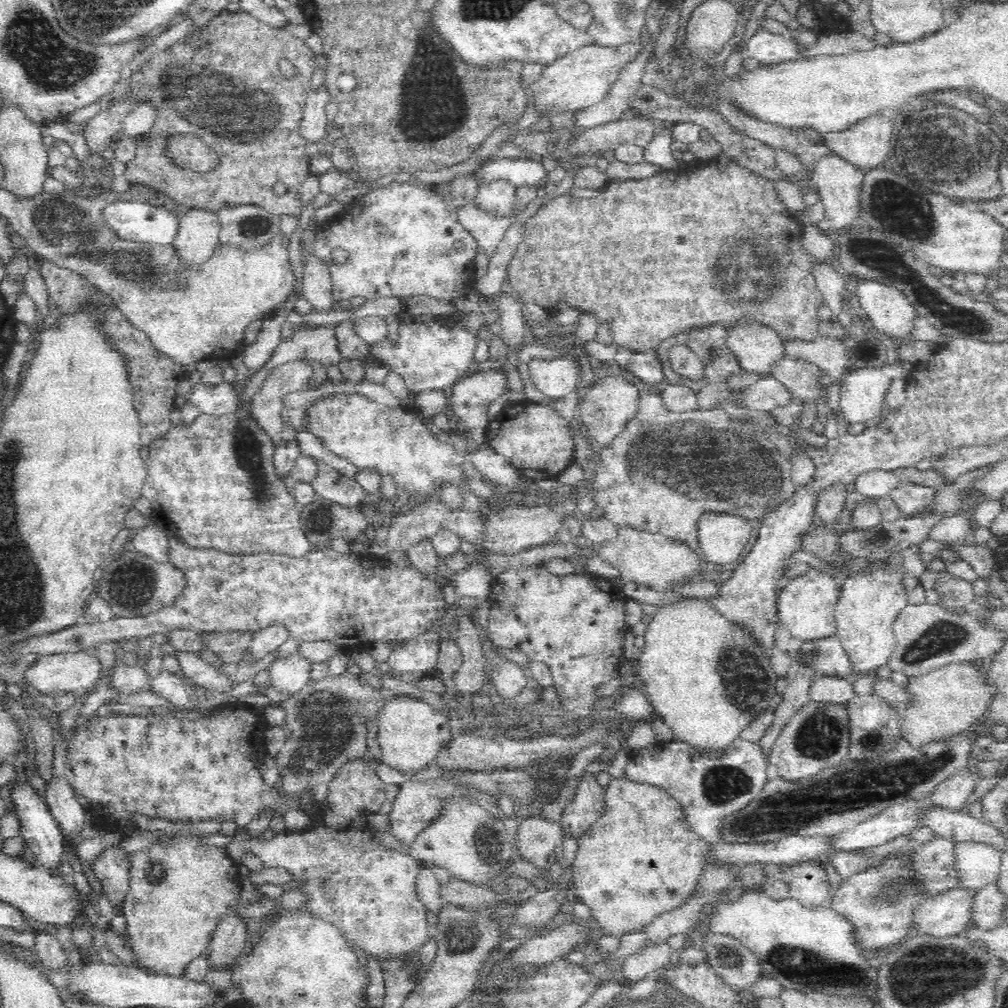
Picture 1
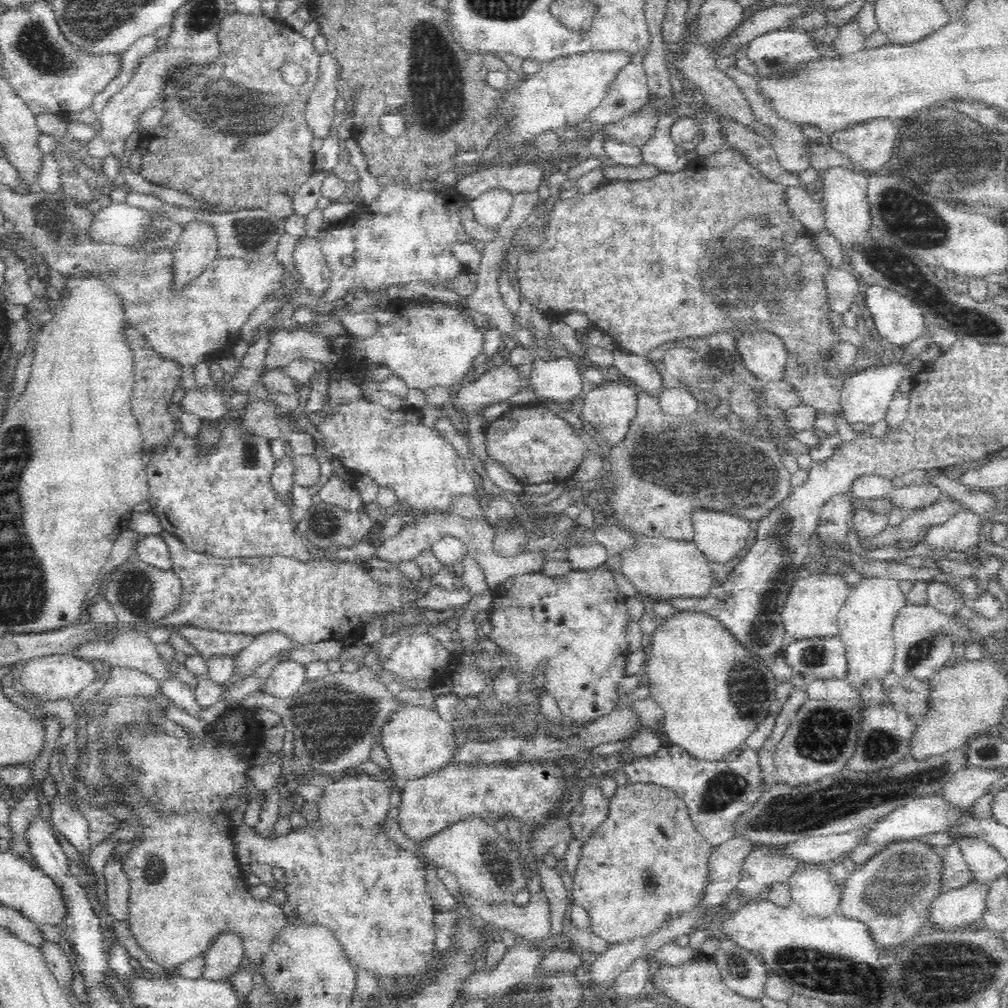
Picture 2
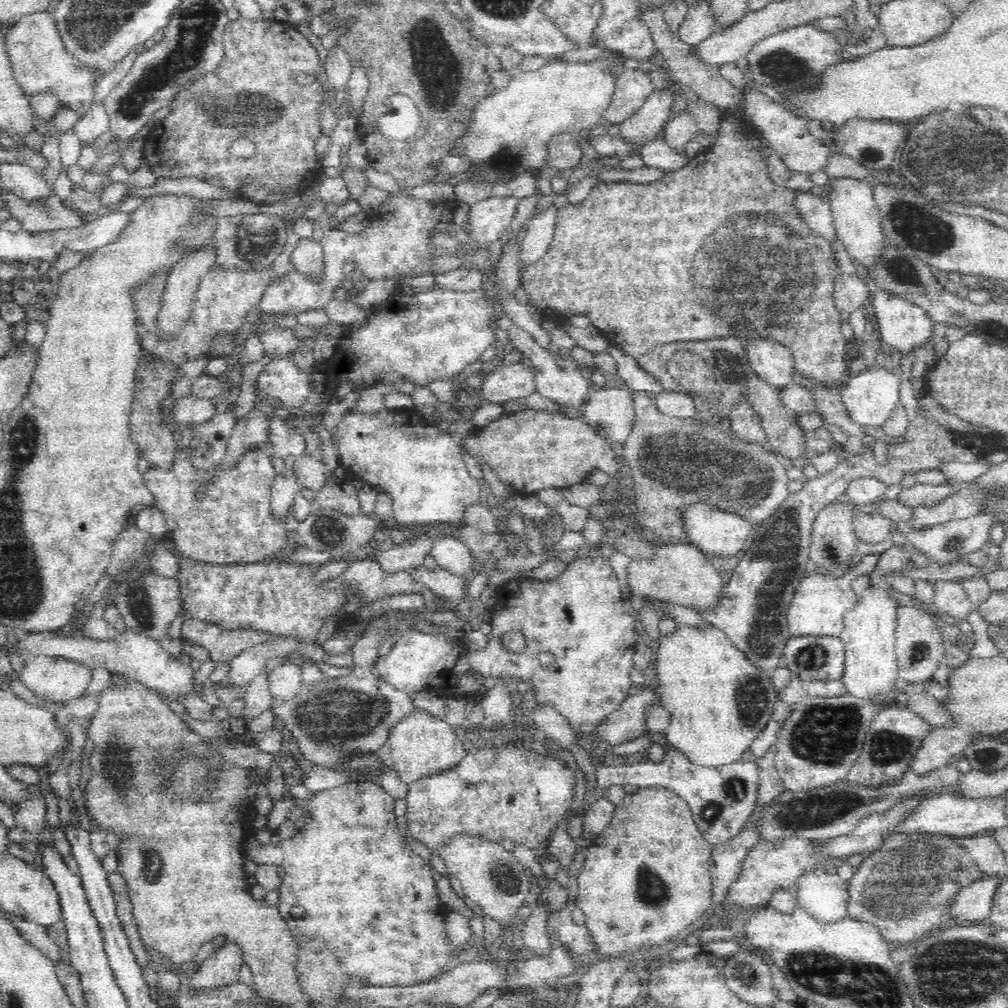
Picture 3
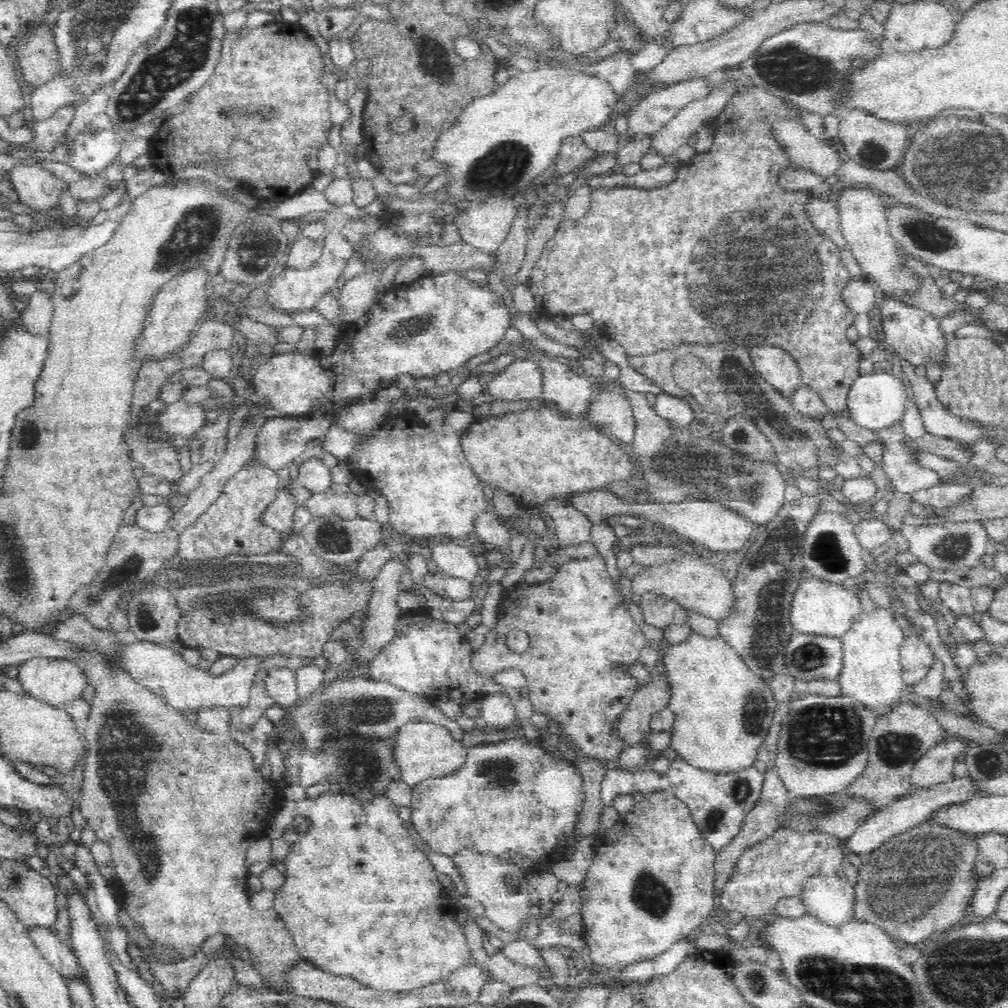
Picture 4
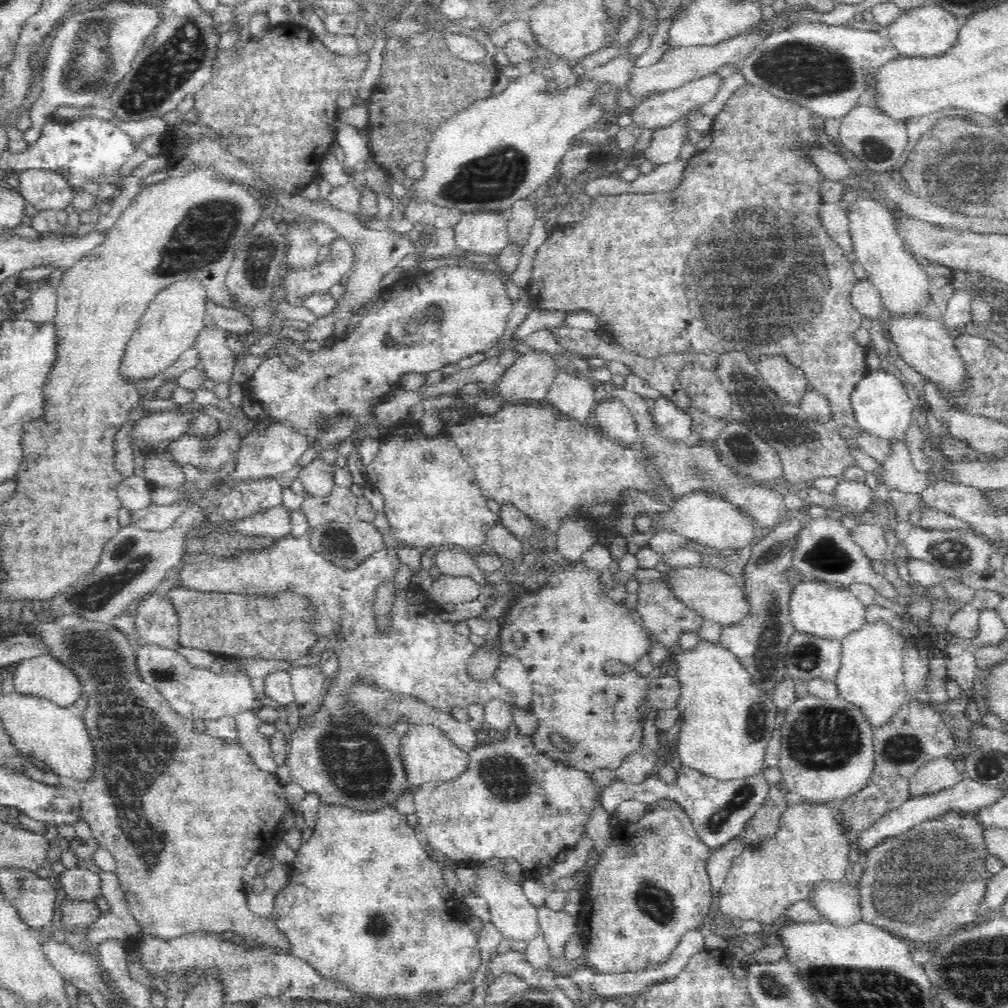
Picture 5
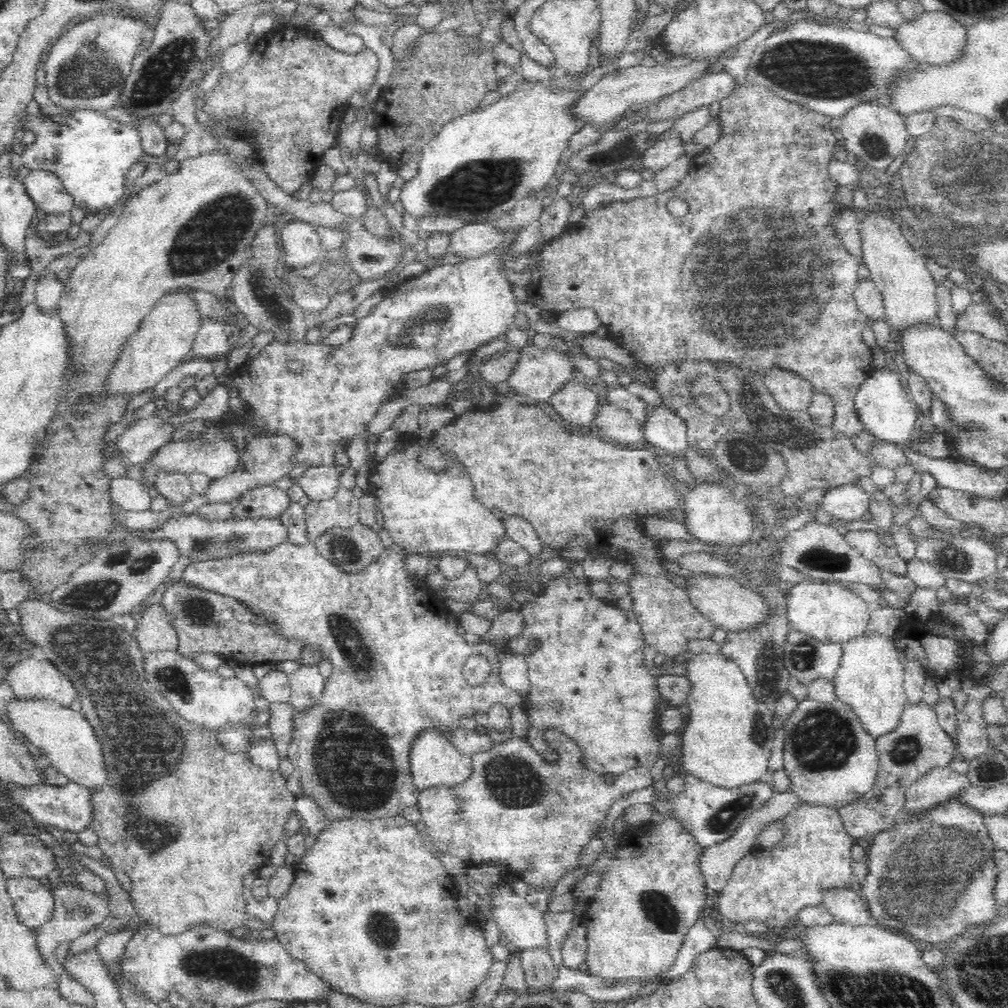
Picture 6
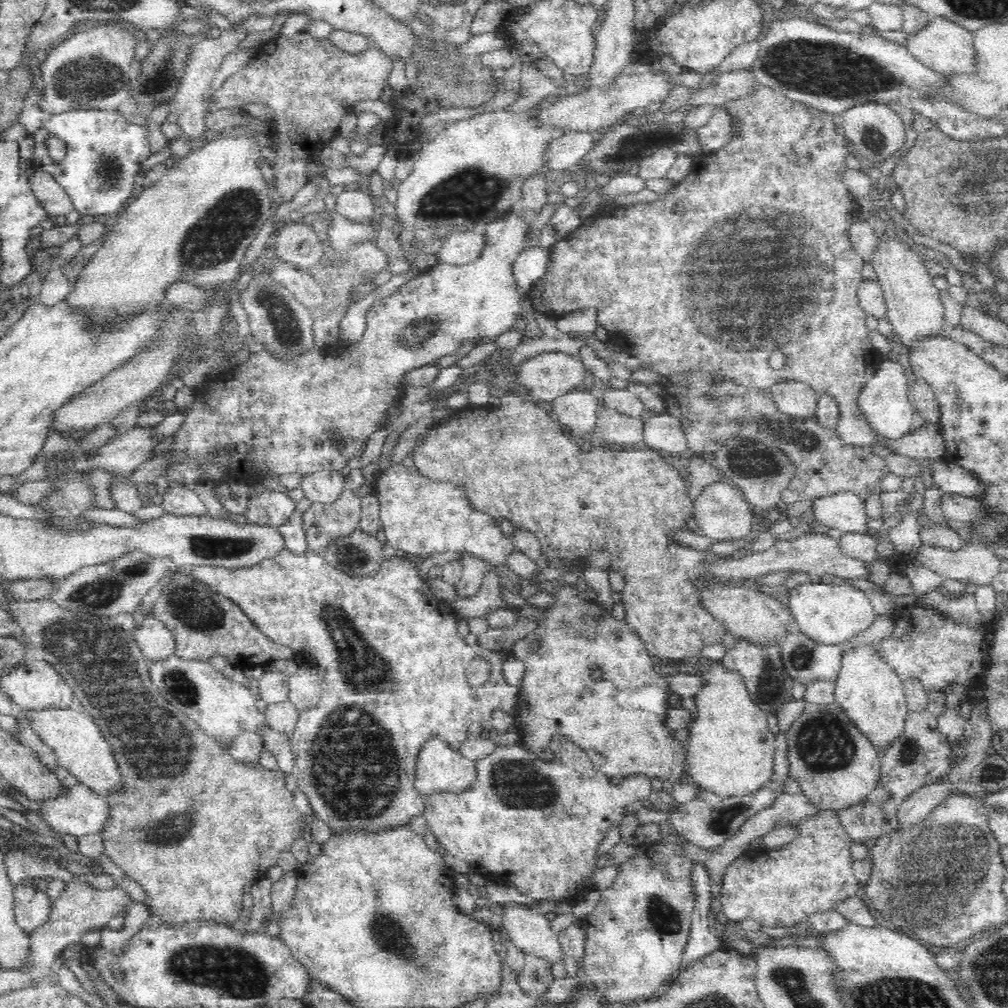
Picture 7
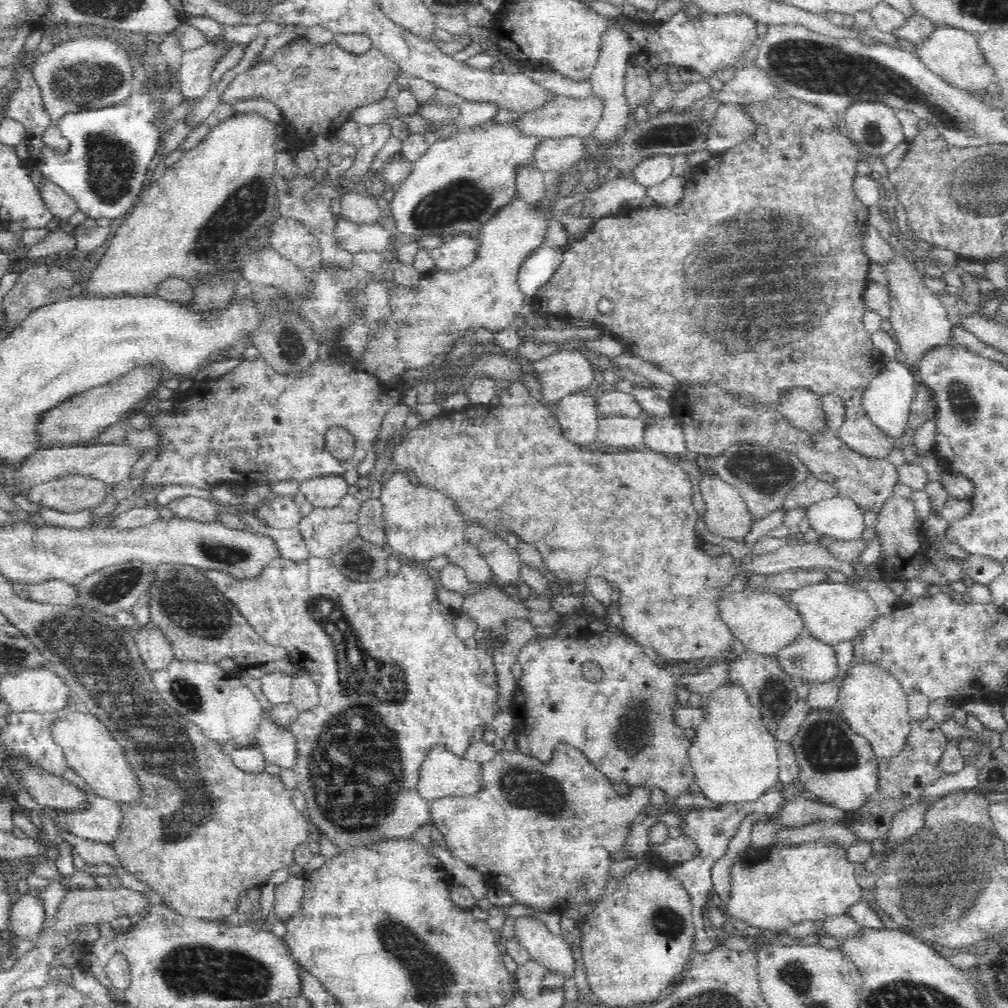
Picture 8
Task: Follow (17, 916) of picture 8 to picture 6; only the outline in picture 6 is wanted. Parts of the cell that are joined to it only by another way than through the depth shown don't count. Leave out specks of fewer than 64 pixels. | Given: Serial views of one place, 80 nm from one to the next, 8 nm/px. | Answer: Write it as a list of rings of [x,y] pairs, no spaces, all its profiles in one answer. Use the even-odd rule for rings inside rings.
[[[28,875],[5,876],[5,881],[22,924],[36,930],[52,920],[55,898],[50,887]]]

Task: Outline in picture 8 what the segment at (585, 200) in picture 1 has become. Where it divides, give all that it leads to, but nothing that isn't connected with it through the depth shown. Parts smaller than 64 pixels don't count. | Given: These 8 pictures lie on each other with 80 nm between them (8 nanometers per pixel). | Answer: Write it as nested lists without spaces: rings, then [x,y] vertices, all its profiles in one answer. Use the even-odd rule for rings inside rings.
[[[768,97],[763,101],[750,101],[749,103],[742,103],[741,109],[743,110],[744,114],[747,114],[752,121],[753,128],[760,128],[760,126],[765,126],[764,132],[765,137],[768,140],[768,144],[763,146],[760,142],[756,142],[756,134],[752,133],[749,137],[744,139],[744,142],[740,142],[740,144],[736,144],[734,148],[730,148],[725,152],[718,153],[714,155],[713,158],[710,160],[706,160],[706,162],[702,162],[702,164],[692,167],[690,174],[687,176],[682,196],[680,200],[672,206],[666,207],[664,205],[655,204],[650,208],[640,208],[640,207],[633,207],[628,208],[626,211],[616,212],[614,215],[610,216],[603,216],[602,218],[597,218],[592,223],[592,228],[588,230],[585,234],[583,234],[579,239],[572,241],[571,243],[568,242],[565,247],[562,247],[562,256],[560,264],[557,266],[557,271],[538,289],[538,292],[534,294],[532,297],[532,305],[536,307],[541,312],[549,313],[550,315],[556,316],[561,319],[567,320],[568,318],[588,318],[592,317],[592,319],[596,320],[599,326],[611,333],[611,337],[614,340],[617,340],[620,344],[623,345],[623,350],[631,352],[633,355],[639,356],[642,360],[648,360],[648,362],[652,362],[658,370],[662,370],[662,372],[666,372],[666,374],[670,374],[680,382],[680,384],[690,384],[690,385],[700,385],[700,384],[717,384],[718,387],[726,388],[726,391],[730,391],[734,394],[734,396],[738,397],[754,397],[754,399],[758,401],[768,401],[770,403],[779,402],[780,393],[787,388],[800,386],[806,387],[812,390],[819,395],[829,395],[835,394],[842,399],[843,407],[845,410],[844,420],[841,424],[841,427],[838,430],[838,435],[842,442],[846,443],[850,448],[854,450],[864,453],[864,455],[878,457],[878,458],[886,458],[888,454],[892,451],[892,448],[897,446],[897,441],[895,438],[888,437],[886,434],[881,432],[881,430],[870,420],[863,416],[863,408],[861,407],[862,404],[862,395],[864,394],[864,389],[867,387],[867,384],[881,371],[881,368],[884,364],[884,358],[882,353],[874,347],[872,343],[872,339],[870,339],[870,333],[868,329],[864,326],[864,316],[866,312],[866,308],[862,301],[862,292],[864,292],[865,284],[868,282],[867,274],[869,269],[869,260],[865,257],[864,252],[861,249],[861,230],[864,228],[864,225],[868,224],[868,206],[864,203],[860,203],[859,200],[856,198],[853,186],[852,186],[852,179],[856,176],[856,164],[858,161],[862,160],[863,156],[860,154],[858,148],[851,142],[851,140],[844,134],[841,126],[839,126],[836,122],[832,122],[831,114],[827,113],[825,110],[818,108],[817,106],[810,105],[808,103],[802,102],[800,100],[796,100],[792,97]],[[606,299],[612,301],[612,312],[610,314],[602,314],[598,311],[597,306],[600,300]],[[794,350],[802,350],[802,358],[800,358],[800,362],[794,362],[792,360],[792,352]]]

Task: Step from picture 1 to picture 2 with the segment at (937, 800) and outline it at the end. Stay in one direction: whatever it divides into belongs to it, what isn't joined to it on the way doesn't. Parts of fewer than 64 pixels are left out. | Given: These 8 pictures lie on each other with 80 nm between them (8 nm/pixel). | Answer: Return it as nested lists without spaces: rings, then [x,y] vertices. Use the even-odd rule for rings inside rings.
[[[974,765],[962,768],[952,776],[952,780],[943,784],[943,799],[956,810],[966,812],[975,808],[978,798],[984,796],[990,786],[1003,776],[1004,769],[985,769]]]

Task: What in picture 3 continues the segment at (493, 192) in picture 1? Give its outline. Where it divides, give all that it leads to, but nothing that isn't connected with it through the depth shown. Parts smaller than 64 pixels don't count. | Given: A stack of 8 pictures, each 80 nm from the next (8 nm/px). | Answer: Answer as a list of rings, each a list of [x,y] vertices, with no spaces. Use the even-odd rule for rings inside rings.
[[[489,196],[470,205],[468,231],[482,246],[489,245],[503,233],[514,216],[517,198],[513,196]]]

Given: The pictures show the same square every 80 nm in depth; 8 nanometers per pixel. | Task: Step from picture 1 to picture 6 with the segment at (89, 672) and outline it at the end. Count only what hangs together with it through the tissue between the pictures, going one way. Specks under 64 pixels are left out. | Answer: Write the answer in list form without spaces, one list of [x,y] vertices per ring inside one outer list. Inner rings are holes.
[[[30,656],[13,665],[9,665],[6,680],[12,685],[14,694],[18,699],[50,699],[68,708],[70,704],[78,698],[78,692],[76,692],[76,687],[74,687],[74,683],[72,683],[72,679],[62,673],[62,671],[46,657],[38,660]]]

